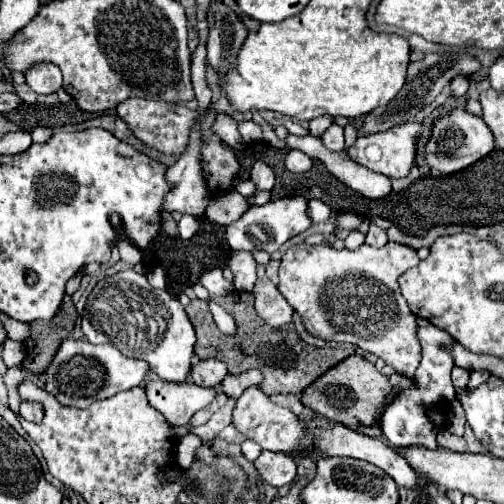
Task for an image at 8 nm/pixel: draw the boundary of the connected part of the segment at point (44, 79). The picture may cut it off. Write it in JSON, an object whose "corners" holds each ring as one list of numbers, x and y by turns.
{"corners":[[35,64,27,74,27,86,37,94,55,94,63,86,61,70,55,64]]}

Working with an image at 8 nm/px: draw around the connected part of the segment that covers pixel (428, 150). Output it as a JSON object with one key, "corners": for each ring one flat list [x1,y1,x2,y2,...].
{"corners":[[451,110,449,114,445,114,433,122,431,136,425,144,425,158,427,158,429,168,435,174,447,176,447,174,455,174,463,168,475,164,477,160,487,156,493,148,495,148,493,134,481,116,475,116,467,110]]}

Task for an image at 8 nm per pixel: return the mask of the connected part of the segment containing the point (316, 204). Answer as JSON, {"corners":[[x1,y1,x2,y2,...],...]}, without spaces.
{"corners":[[309,200,309,208,307,208,307,216,313,224,319,224,319,222,325,222,329,218,331,210,327,204,323,204,321,200]]}

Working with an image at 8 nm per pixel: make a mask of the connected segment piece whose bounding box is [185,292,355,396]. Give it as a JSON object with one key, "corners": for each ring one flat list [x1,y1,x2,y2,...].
{"corners":[[231,292,227,296,215,296,213,298,217,304,221,304,237,322,237,334,235,336,225,336,219,332,219,328,213,322,213,316,209,312,207,302,203,300,191,300,191,304,185,308,195,332,197,332,197,342,195,342,195,354,199,358,219,358,227,364,229,374,241,374,251,368,261,370,263,374,263,384,261,390,265,394,277,394,277,392,293,392,301,394,311,382,315,382,321,374,325,374,329,368,335,364,343,362,351,354,355,354,353,348,315,348,309,344,303,344,299,340,293,322,281,326,281,328,271,328,267,326,253,308,253,294,251,292]]}

